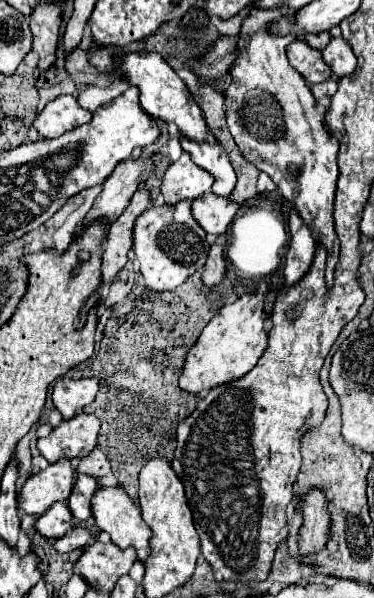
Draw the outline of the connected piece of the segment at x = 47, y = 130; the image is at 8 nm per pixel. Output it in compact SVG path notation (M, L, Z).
M60 95L50 101L42 113L38 113L34 127L42 137L54 139L64 135L66 131L72 131L78 125L90 123L90 119L92 113L82 109L72 95Z

